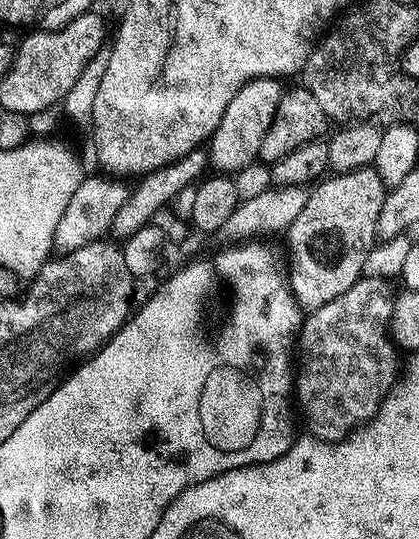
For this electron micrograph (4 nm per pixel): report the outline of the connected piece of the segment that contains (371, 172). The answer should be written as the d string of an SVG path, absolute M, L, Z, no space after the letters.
M374 168L333 173L315 183L306 208L286 231L292 244L290 285L301 310L311 312L330 304L334 296L342 296L362 277L366 256L378 241L378 214L382 212L385 193L384 182Z

